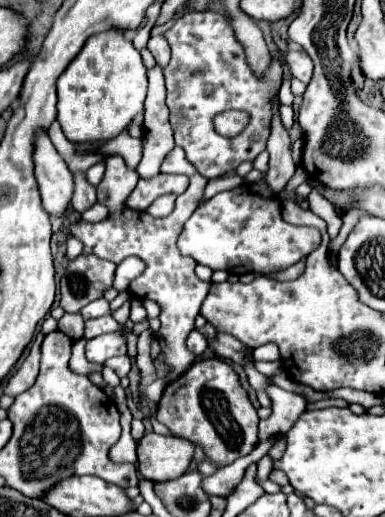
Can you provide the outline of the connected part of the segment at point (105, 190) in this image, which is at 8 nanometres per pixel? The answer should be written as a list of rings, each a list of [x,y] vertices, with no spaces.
[[[173,147],[163,161],[165,161],[161,165],[163,173],[183,173],[191,179],[187,191],[177,197],[175,209],[171,215],[167,215],[163,219],[155,219],[149,213],[133,211],[133,209],[127,209],[123,205],[129,191],[133,191],[133,187],[137,185],[139,175],[125,167],[123,157],[113,155],[113,157],[105,159],[107,171],[105,171],[103,181],[97,185],[97,201],[101,205],[107,205],[109,217],[105,221],[99,221],[99,223],[77,221],[71,227],[71,233],[83,241],[83,245],[85,245],[83,253],[93,253],[93,255],[107,259],[107,261],[113,261],[113,263],[119,263],[125,257],[135,255],[147,265],[145,271],[137,279],[131,281],[129,291],[139,299],[151,299],[151,301],[157,301],[161,305],[161,317],[159,317],[161,329],[157,333],[157,339],[161,345],[163,363],[169,367],[166,380],[170,383],[183,375],[199,359],[197,355],[187,351],[185,343],[188,334],[195,328],[196,316],[199,314],[211,283],[201,281],[193,271],[197,263],[191,257],[183,257],[177,249],[177,237],[183,229],[183,223],[195,211],[195,203],[203,199],[203,189],[207,185],[207,179],[195,173],[195,167],[191,167],[191,163],[185,159],[185,151],[181,147]]]

